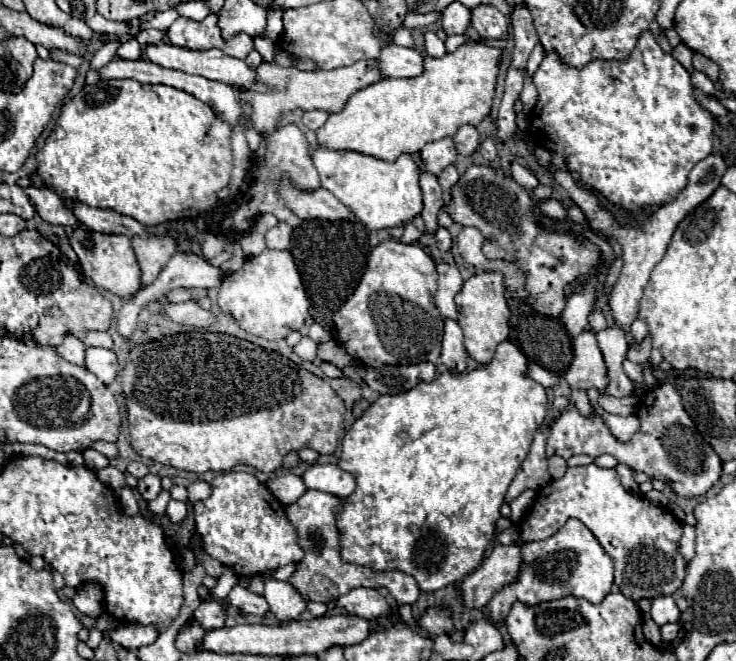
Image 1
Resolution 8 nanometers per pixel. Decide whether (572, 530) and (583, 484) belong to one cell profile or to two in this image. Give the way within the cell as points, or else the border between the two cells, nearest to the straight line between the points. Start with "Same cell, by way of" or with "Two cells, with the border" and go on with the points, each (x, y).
Two cells, with the border (522, 544), (547, 539), (547, 537), (557, 533), (570, 518), (579, 519), (595, 535), (601, 547), (607, 552), (607, 555), (613, 559), (614, 583)

